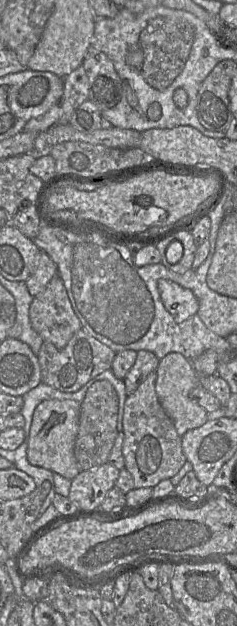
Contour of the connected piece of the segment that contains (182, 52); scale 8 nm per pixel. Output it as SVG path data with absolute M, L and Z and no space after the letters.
M155 18L141 31L139 47L144 53L141 74L152 88L164 90L172 84L185 66L194 38L195 31L191 25L169 18Z

